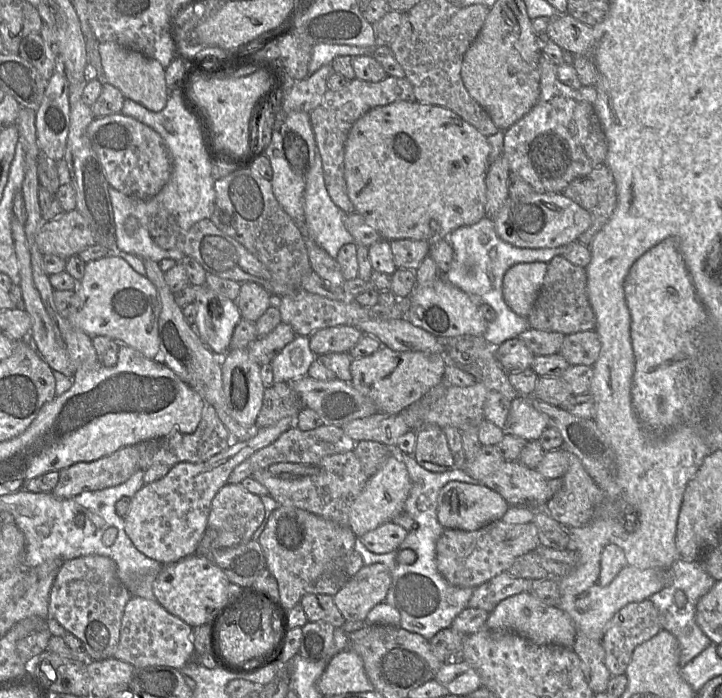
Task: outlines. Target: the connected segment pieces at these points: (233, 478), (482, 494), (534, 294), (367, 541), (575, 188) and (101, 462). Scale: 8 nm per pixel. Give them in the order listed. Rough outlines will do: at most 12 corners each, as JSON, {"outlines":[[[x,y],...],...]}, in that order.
{"outlines":[[[338,426],[292,427],[237,465],[227,483],[279,462],[319,466],[353,451]],[[450,481],[438,495],[445,528],[475,531],[510,504],[483,484]],[[519,263],[502,284],[503,298],[528,318],[548,264]],[[393,521],[359,537],[376,554],[397,549],[408,532]],[[604,164],[562,194],[590,213],[577,240],[590,245],[617,207],[617,185]],[[139,444],[64,468],[51,493],[69,499],[125,482]]]}

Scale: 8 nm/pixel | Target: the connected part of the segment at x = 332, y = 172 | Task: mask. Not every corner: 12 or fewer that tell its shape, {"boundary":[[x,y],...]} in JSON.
{"boundary":[[406,77],[355,78],[327,90],[309,113],[327,192],[355,213],[344,178],[344,148],[368,111],[417,102]]}

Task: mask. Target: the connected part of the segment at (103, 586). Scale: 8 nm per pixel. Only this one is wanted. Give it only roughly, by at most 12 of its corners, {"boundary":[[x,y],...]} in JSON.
{"boundary":[[110,558],[61,565],[48,616],[91,660],[116,651],[131,597]]}

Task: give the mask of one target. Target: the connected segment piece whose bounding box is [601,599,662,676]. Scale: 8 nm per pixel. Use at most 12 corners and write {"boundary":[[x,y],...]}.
{"boundary":[[649,599],[628,603],[601,640],[611,676],[625,674],[634,649],[661,630]]}

